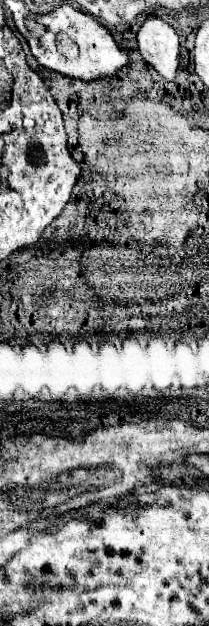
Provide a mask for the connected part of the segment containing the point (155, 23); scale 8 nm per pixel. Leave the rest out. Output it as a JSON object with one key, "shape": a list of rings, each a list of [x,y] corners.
{"shape":[[[146,17],[138,31],[138,51],[164,81],[172,83],[178,71],[180,43],[176,31],[160,17]]]}

